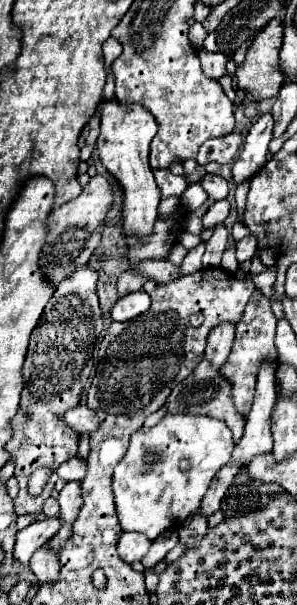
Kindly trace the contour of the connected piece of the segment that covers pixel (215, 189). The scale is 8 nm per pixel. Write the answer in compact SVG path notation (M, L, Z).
M204 174L204 178L200 180L200 186L214 200L224 200L228 196L228 182L218 174Z

